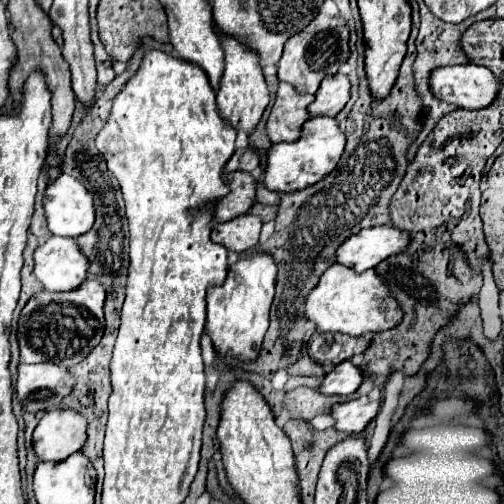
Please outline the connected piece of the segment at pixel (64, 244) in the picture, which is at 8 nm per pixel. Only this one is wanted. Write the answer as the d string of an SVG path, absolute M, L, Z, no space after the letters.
M50 236L50 240L34 252L34 274L48 292L70 292L84 284L88 274L88 258L72 238Z

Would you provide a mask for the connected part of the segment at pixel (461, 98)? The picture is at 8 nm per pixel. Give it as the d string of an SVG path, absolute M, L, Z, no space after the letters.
M476 64L438 68L430 76L430 84L434 96L468 110L490 106L500 90L498 78L486 66Z

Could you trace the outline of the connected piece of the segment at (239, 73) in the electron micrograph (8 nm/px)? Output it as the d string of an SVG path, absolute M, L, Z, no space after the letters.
M218 36L218 38L226 52L226 68L222 74L220 90L216 94L216 104L218 104L220 116L224 116L228 126L232 126L234 130L242 130L250 136L254 132L254 128L258 126L258 122L270 102L266 82L264 82L264 76L262 76L262 70L258 64L258 54L252 52L250 48L238 44L238 40L232 42L232 38L226 38L226 36Z

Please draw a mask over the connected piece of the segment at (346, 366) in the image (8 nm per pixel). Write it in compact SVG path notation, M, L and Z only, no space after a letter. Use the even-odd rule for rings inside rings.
M346 360L346 362L338 364L332 372L326 374L326 378L320 386L320 392L326 396L332 396L332 394L348 396L360 388L362 378L364 378L362 370L358 366L354 366L350 360Z

